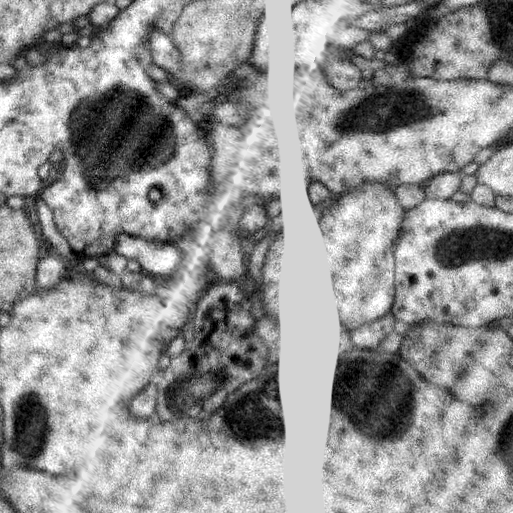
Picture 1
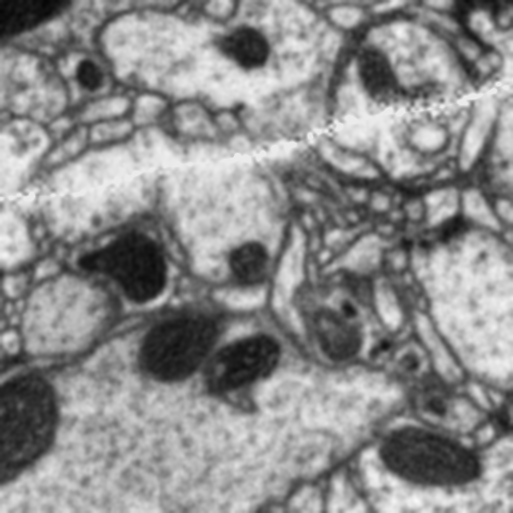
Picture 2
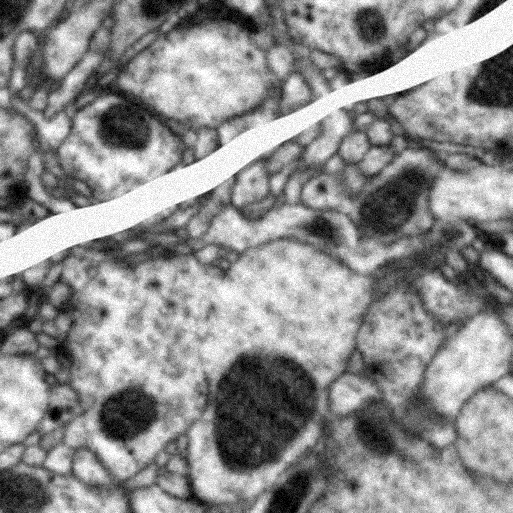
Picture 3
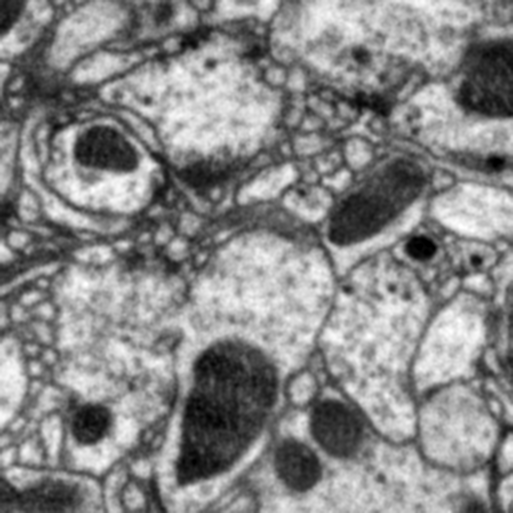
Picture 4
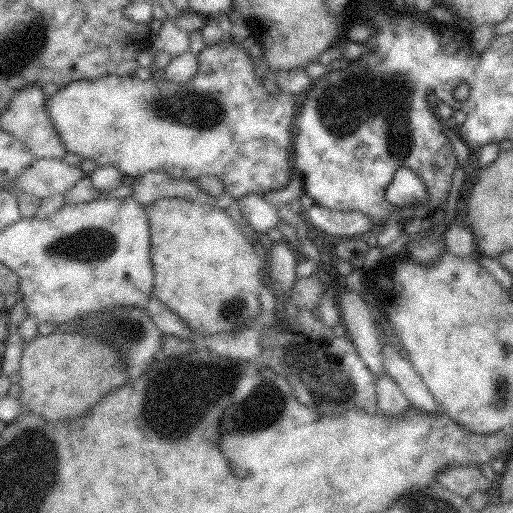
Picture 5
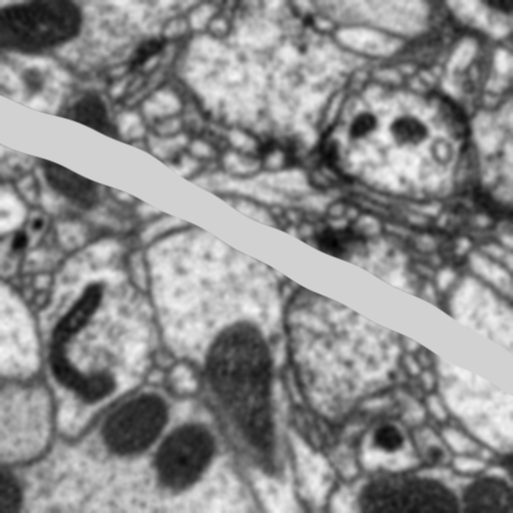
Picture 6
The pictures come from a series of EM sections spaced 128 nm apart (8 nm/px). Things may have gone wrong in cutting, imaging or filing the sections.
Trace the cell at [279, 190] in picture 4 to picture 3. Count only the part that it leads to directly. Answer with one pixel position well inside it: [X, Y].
[336, 124]

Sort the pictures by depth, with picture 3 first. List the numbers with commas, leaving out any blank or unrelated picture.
3, 4, 6, 2, 5, 1

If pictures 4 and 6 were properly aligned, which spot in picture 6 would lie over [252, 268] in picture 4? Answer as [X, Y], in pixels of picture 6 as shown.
[226, 267]

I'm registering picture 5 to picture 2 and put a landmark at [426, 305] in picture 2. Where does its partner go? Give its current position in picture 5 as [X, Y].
[416, 360]

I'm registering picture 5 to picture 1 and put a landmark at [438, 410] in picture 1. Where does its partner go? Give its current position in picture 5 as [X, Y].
[125, 409]

